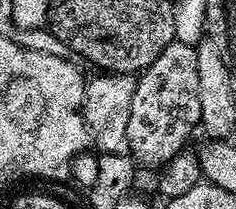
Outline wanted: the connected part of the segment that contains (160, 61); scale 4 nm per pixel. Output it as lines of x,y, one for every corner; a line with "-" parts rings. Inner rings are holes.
174,39
136,77
137,85
131,98
130,117
127,121
125,144
128,155
138,165
160,169
183,152
189,135
201,122
199,110
199,62
194,45

